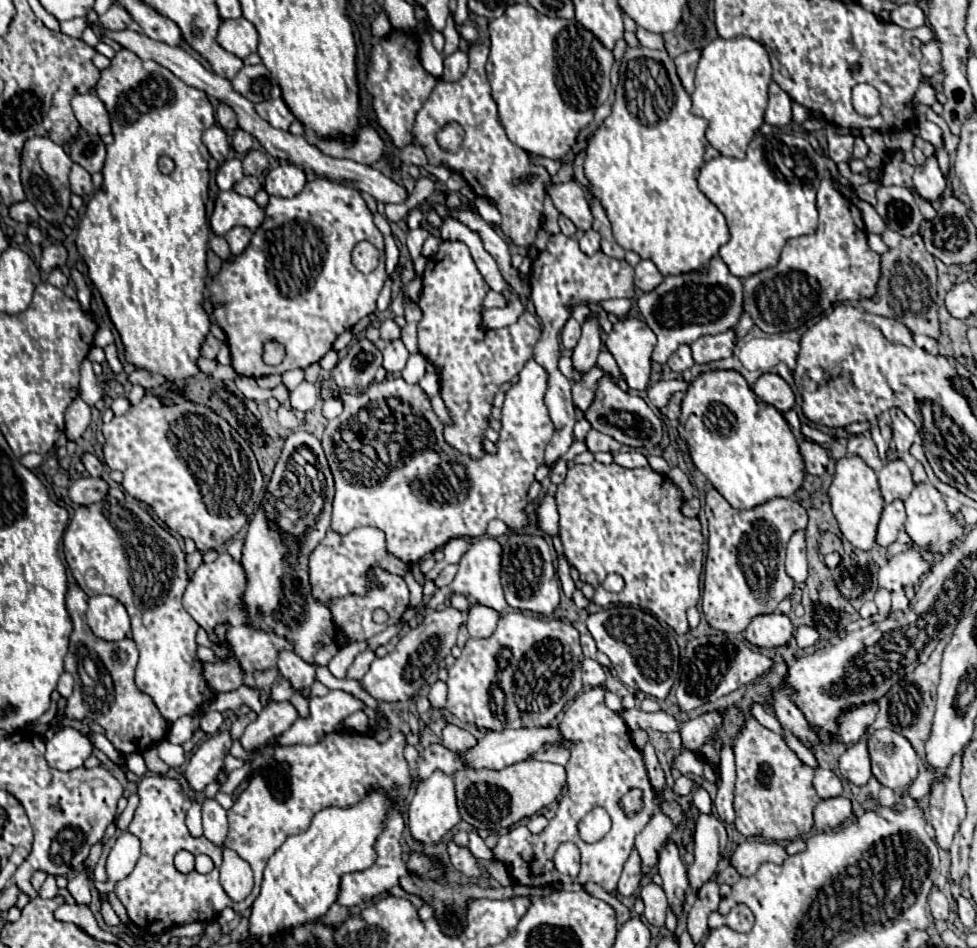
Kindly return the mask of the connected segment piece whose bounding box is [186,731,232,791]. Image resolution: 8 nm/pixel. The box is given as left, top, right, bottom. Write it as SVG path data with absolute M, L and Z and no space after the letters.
M220 731L218 735L204 741L198 751L190 757L186 767L186 779L192 789L202 791L208 783L216 779L216 775L224 767L224 759L232 747L230 731Z

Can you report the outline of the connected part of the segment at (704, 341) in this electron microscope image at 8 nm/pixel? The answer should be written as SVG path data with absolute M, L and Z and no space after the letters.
M734 329L720 335L704 335L692 345L692 357L696 363L710 363L718 359L726 359L734 349Z

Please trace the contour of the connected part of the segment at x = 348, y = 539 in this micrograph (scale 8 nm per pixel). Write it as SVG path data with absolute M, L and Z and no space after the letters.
M360 527L350 531L348 535L338 535L334 531L328 531L322 543L316 547L316 551L310 555L310 583L314 597L324 605L328 605L330 597L344 597L348 593L364 595L368 589L364 575L372 565L380 565L382 569L394 575L404 575L404 571L408 569L408 565L404 565L400 559L392 557L386 551L384 533L380 529Z

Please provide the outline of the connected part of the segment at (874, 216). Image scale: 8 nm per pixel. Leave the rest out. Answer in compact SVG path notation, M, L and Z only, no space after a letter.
M858 203L858 209L862 211L862 219L864 219L864 225L866 225L866 231L868 233L876 233L876 235L882 235L886 225L882 221L882 217L874 211L872 205L868 203Z

